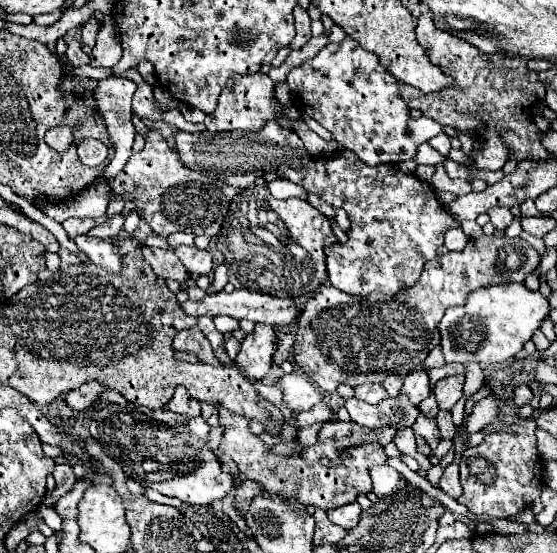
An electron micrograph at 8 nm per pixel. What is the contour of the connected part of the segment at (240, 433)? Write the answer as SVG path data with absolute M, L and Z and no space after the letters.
M218 410L218 416L220 424L226 428L220 442L220 450L236 462L238 472L248 480L260 482L266 492L288 500L296 500L302 506L314 504L316 508L328 512L332 508L354 502L358 494L366 494L372 490L368 466L386 464L386 454L380 444L362 444L358 448L348 448L342 454L342 464L334 464L332 468L324 468L322 464L308 466L302 458L282 458L272 454L270 446L266 446L258 436L250 434L248 420L244 416L230 414L228 410Z

